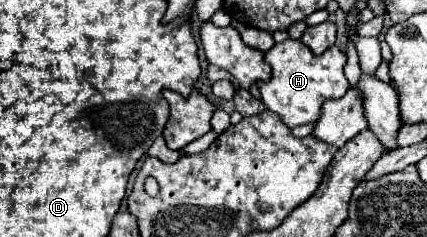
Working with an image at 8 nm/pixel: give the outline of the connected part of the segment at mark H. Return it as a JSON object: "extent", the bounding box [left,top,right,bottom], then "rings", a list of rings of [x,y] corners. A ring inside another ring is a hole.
{"extent":[257,38,349,128],"rings":[[[289,38],[281,44],[275,44],[265,54],[265,62],[271,66],[271,80],[257,84],[263,104],[267,106],[267,110],[279,114],[289,128],[319,120],[323,102],[331,98],[341,98],[349,90],[349,82],[343,74],[347,54],[341,52],[337,46],[331,46],[327,52],[317,56],[301,40]]]}

